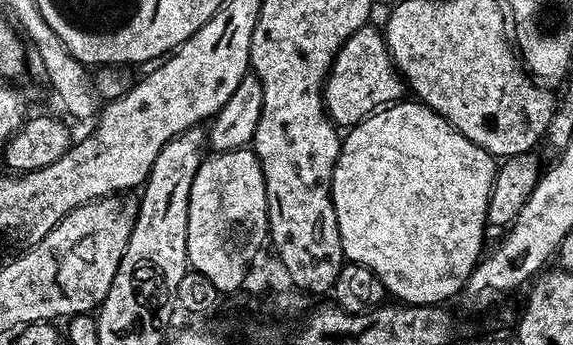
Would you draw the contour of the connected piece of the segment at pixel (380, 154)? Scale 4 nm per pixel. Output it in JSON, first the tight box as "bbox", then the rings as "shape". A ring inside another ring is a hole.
{"bbox":[331,99,497,305],"shape":[[[403,99],[396,104],[379,108],[371,116],[364,118],[359,125],[346,130],[339,146],[339,158],[331,180],[331,198],[337,215],[337,227],[341,235],[343,256],[348,262],[361,264],[375,273],[392,298],[408,305],[437,305],[450,302],[450,297],[458,298],[463,291],[463,284],[475,270],[484,256],[483,228],[488,228],[487,203],[494,185],[497,168],[496,158],[486,153],[477,143],[470,141],[446,121],[439,113],[434,113],[429,106],[418,99]]]}

